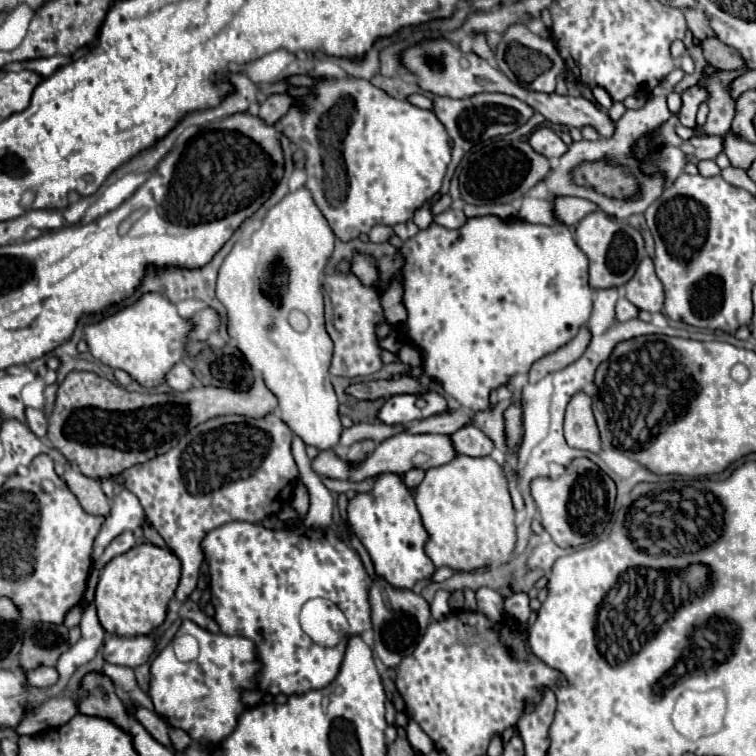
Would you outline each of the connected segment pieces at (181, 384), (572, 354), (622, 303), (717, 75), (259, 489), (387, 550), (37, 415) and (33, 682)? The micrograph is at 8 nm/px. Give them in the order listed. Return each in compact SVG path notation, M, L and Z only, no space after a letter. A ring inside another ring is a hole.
M179 361L179 363L175 363L175 365L171 367L171 371L165 375L165 383L167 383L173 391L187 391L187 389L199 385L197 379L195 379L195 375L193 375L193 371L191 371L189 365L185 365L183 361Z
M583 325L579 329L577 337L571 339L571 343L559 347L559 351L553 351L551 355L545 355L543 359L539 359L539 363L535 363L535 367L531 367L529 381L535 383L535 381L543 379L547 373L553 373L553 371L559 371L559 369L571 365L573 361L577 361L583 355L589 341L591 341L591 331L587 325Z
M619 299L615 311L617 311L617 319L619 321L629 321L629 319L639 315L639 309L631 301L627 301L627 299Z
M747 67L739 70L725 71L717 69L709 75L705 89L709 93L707 105L709 105L709 117L705 121L703 129L697 129L697 133L711 133L711 135L725 135L731 129L731 121L735 117L735 99L729 93L731 81L745 74Z
M275 413L261 419L221 415L187 431L165 455L123 471L125 487L137 495L147 521L181 561L181 579L175 591L179 601L185 601L197 587L203 563L201 541L211 529L235 519L257 517L263 521L291 501L293 485L299 481L291 441L293 431Z
M379 475L373 481L369 493L357 493L357 497L349 501L347 521L351 523L357 539L369 551L371 561L375 565L375 573L383 575L383 579L387 579L389 583L395 583L395 587L413 589L417 581L435 573L435 565L425 553L429 533L421 523L421 515L415 507L413 495L403 483L401 475Z
M25 407L25 417L27 417L29 429L37 437L45 437L45 433L47 433L47 419L45 419L43 411L41 409L33 409L33 407Z
M37 667L25 673L27 675L27 683L31 687L39 687L39 689L47 689L51 685L55 685L55 681L59 679L57 671L53 667Z

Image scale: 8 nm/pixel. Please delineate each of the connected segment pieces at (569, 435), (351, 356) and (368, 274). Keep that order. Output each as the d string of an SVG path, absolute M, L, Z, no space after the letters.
M583 391L575 393L567 403L565 413L565 441L569 447L599 453L599 429L591 413L591 397Z
M353 273L349 275L325 275L321 283L321 291L325 297L325 317L327 331L335 343L331 375L339 377L363 377L381 369L381 349L377 345L375 327L385 321L383 309L379 303L379 293L371 287L365 287Z
M355 253L353 255L353 267L351 271L361 279L365 281L365 285L373 285L377 279L379 279L379 269L375 265L375 259L371 255L361 255L361 253Z

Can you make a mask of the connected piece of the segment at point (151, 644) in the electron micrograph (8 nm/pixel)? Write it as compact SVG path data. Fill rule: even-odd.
M107 637L103 643L103 659L113 665L139 667L143 665L155 649L155 641L151 637Z

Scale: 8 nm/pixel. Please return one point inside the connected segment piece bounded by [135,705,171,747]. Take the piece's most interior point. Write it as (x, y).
(153, 723)

